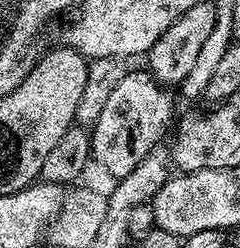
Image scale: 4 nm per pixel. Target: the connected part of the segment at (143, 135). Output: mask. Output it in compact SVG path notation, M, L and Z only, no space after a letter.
M148 72L125 73L107 99L99 120L91 127L92 161L98 162L107 173L114 174L114 179L127 176L127 172L164 139L161 137L173 118L173 98L168 93L172 94Z

